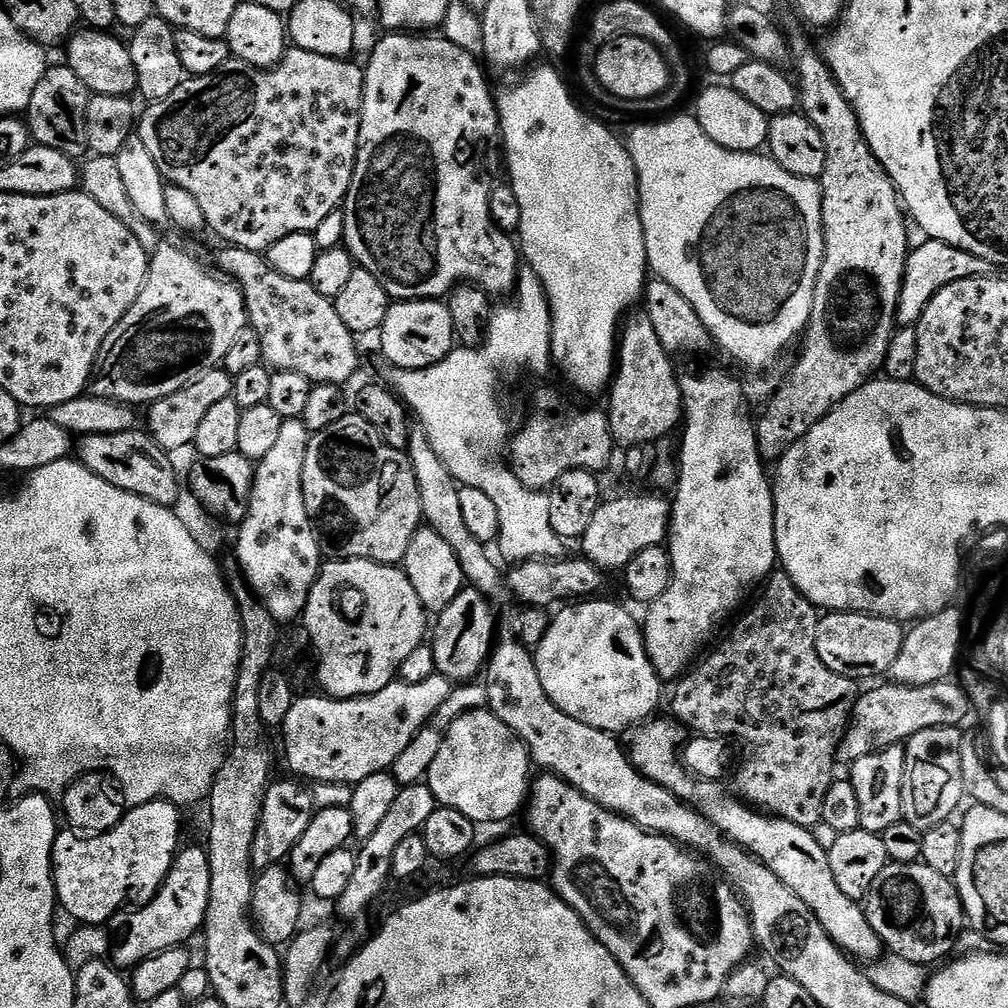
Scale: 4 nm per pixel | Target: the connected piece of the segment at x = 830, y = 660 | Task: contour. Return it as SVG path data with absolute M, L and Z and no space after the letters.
M828 612L820 616L816 631L818 658L826 662L834 674L842 674L857 682L884 676L894 666L894 658L902 651L906 628L901 621L885 616L869 616L866 612Z

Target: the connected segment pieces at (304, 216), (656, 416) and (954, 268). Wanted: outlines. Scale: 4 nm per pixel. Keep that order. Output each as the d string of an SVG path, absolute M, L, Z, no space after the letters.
M292 46L284 53L284 57L277 62L273 68L255 68L246 62L230 58L218 70L214 70L214 74L206 74L205 76L194 76L185 78L178 86L178 90L174 90L174 94L170 94L170 98L162 98L161 100L149 103L148 109L143 109L142 115L138 120L138 135L142 138L142 142L146 142L146 150L150 150L154 162L158 166L158 170L164 175L165 181L174 186L182 186L182 190L188 191L195 200L198 201L198 207L202 209L202 214L208 223L207 231L213 232L220 240L225 240L225 245L233 248L241 248L242 250L250 250L261 254L267 253L269 248L274 246L274 242L282 242L282 238L286 238L290 234L298 234L299 232L315 233L318 226L322 226L322 218L326 218L326 214L337 211L343 205L344 200L348 196L350 190L350 182L354 174L354 166L356 165L356 155L358 154L358 146L360 145L360 115L362 114L362 102L364 101L364 68L361 65L351 64L351 59L345 58L335 60L334 58L326 58L322 54L310 54L310 50L302 50L301 48Z
M633 311L618 336L618 355L610 385L612 397L606 405L608 425L617 445L624 444L625 449L649 446L681 427L684 403L678 368L672 365L672 360L662 342L658 342L648 313Z
M931 238L923 241L911 249L908 261L904 267L904 281L902 282L902 294L896 311L896 323L900 326L915 326L922 318L930 298L942 290L942 286L950 286L950 282L962 282L962 278L974 278L975 276L989 275L990 265L988 261L962 250L958 246L950 246L941 240Z

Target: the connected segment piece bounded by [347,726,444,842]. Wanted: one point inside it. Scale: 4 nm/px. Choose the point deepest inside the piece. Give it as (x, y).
(371, 799)

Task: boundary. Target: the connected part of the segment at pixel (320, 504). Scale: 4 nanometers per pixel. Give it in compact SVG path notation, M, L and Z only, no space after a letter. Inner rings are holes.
M355 414L343 416L338 422L334 422L334 426L326 426L326 430L311 433L306 450L306 462L302 466L302 490L304 491L306 510L313 525L323 535L325 532L326 535L332 536L332 540L326 540L326 538L320 540L320 551L325 557L333 560L373 560L375 564L399 565L404 559L406 550L410 550L410 542L414 538L414 534L422 526L424 518L422 498L418 494L418 478L414 478L414 466L410 462L407 451L390 446L382 438L382 434L378 434L378 430L374 430L374 426L370 426L370 422L366 422L361 416Z

